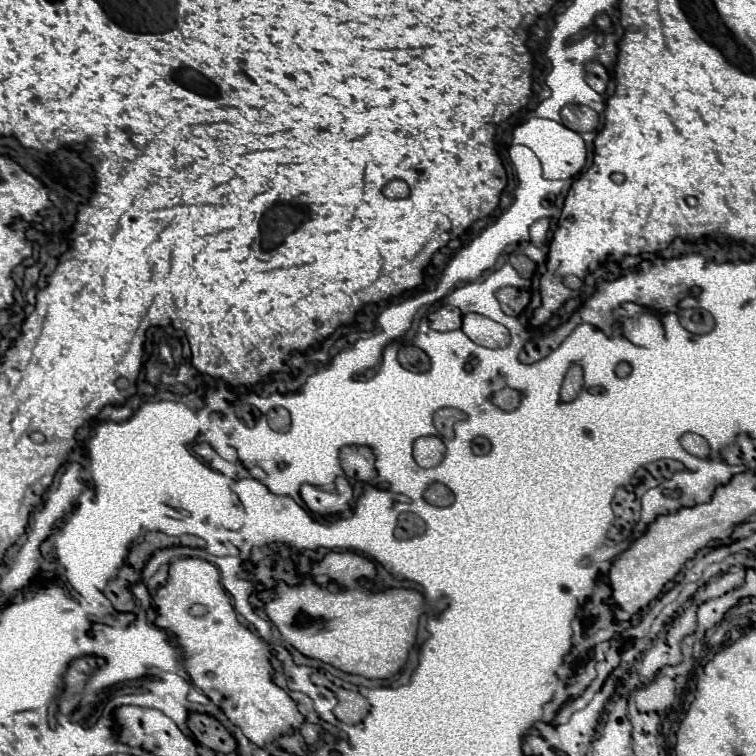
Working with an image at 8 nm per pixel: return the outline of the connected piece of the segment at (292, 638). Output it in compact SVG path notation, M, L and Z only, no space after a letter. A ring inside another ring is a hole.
M350 550L328 552L322 560L312 562L308 574L300 574L298 584L290 586L284 580L278 580L272 588L260 590L256 596L258 596L258 600L262 600L264 612L268 614L272 624L278 628L282 640L286 644L294 646L304 656L326 662L348 674L388 680L402 670L402 666L406 664L408 652L414 646L424 596L412 588L384 588L380 594L374 594L370 588L362 586L362 582L360 582L362 578L366 578L366 580L376 578L376 564L370 558L350 552ZM330 584L334 584L338 590L332 592ZM298 608L306 608L306 612L310 612L310 616L318 616L318 620L322 620L322 628L306 628L306 632L302 632L302 628L294 628L294 624L290 624L290 620L294 620L294 612L298 612Z

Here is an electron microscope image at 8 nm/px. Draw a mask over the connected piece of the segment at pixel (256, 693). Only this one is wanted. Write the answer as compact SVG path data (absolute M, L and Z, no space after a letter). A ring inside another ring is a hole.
M202 558L174 560L168 568L166 582L156 588L152 598L158 614L154 626L176 636L192 684L220 706L244 736L256 746L264 746L280 738L280 734L290 734L298 728L306 742L314 744L320 740L320 728L306 724L304 716L296 710L296 702L282 688L272 684L272 666L268 662L270 646L238 624L230 598L220 586L220 574L214 564ZM192 604L204 604L208 614L204 618L190 616L188 610Z

